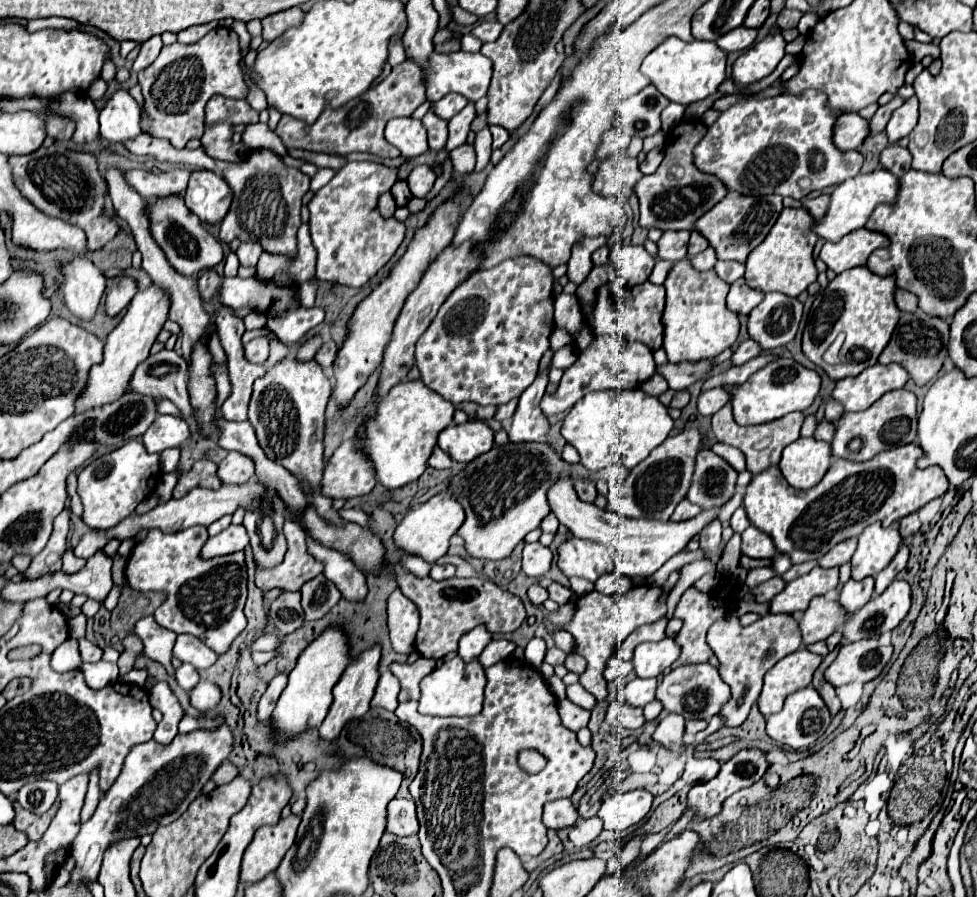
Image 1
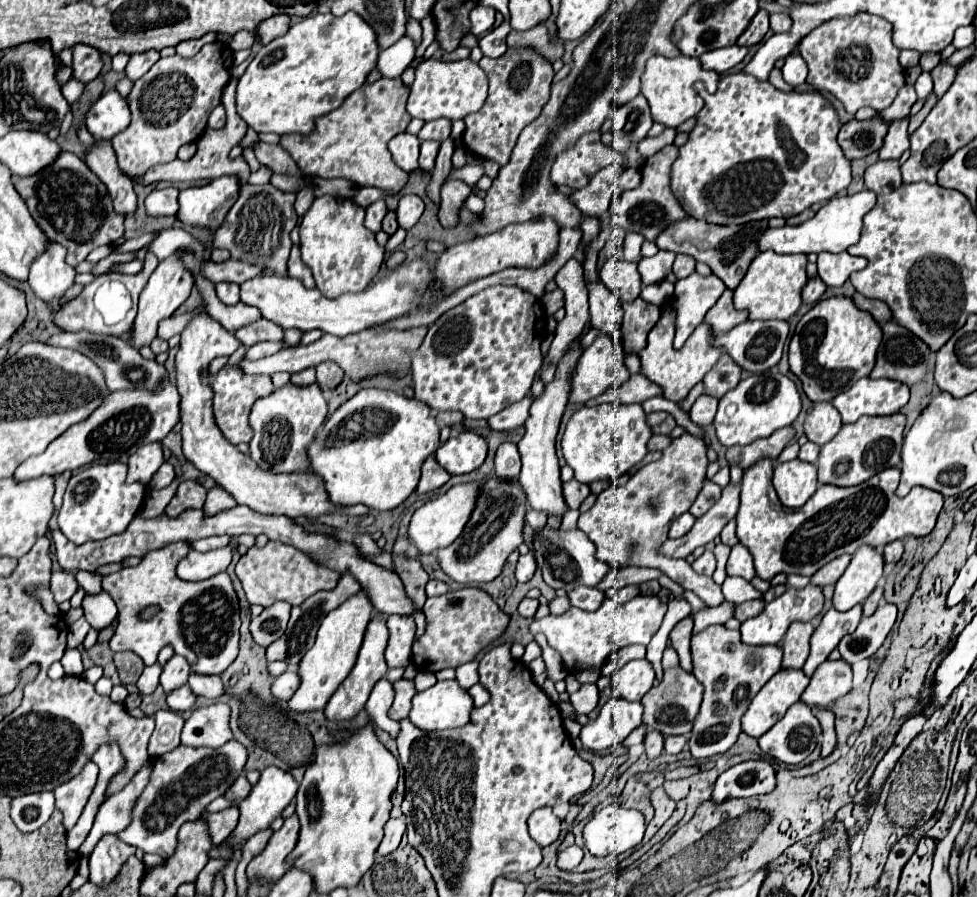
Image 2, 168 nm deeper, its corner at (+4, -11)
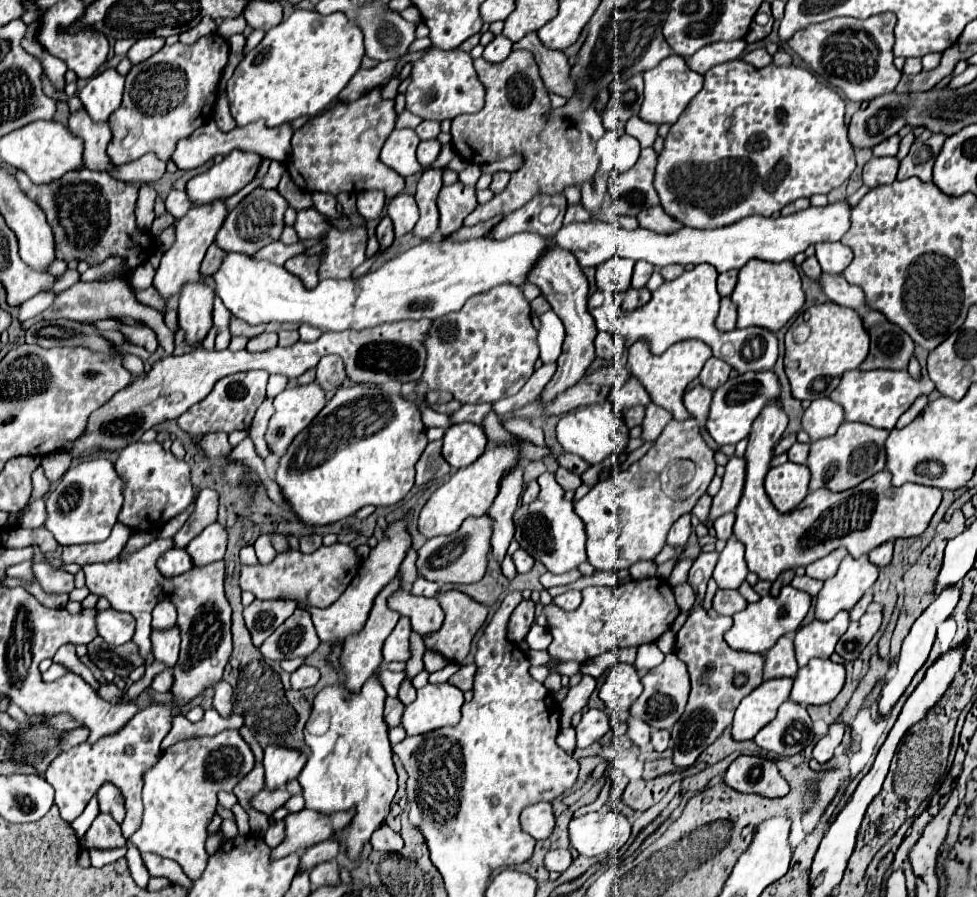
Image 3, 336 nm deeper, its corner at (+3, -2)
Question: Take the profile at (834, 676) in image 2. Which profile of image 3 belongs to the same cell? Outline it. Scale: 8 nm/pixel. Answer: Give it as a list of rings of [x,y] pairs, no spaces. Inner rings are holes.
[[[813,658],[809,660],[807,666],[799,668],[795,680],[793,680],[793,690],[791,690],[791,696],[789,700],[797,702],[797,704],[803,704],[803,706],[821,706],[821,704],[827,704],[831,702],[843,688],[845,684],[845,668],[841,664],[835,664],[831,660],[821,660],[821,658]]]

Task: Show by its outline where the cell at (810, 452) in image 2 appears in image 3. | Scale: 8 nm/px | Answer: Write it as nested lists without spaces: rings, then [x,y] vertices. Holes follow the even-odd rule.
[[[795,442],[787,452],[789,462],[795,462],[795,464],[805,464],[807,454],[809,454],[809,444],[801,444],[801,442]]]

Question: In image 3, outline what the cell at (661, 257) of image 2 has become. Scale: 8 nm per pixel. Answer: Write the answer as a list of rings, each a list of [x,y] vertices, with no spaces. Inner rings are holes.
[[[643,260],[635,264],[635,270],[633,270],[633,278],[631,278],[631,288],[641,288],[645,286],[645,282],[649,280],[653,272],[653,266],[651,264],[645,264]]]

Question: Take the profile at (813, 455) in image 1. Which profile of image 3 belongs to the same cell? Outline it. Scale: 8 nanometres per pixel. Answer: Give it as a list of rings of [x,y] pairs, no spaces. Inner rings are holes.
[[[785,462],[771,468],[765,476],[765,492],[777,512],[791,512],[807,496],[809,468],[793,462]]]

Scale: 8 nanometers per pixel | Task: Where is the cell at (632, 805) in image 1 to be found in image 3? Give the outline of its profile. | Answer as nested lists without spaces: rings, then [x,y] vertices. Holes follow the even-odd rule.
[[[601,810],[571,818],[567,832],[569,846],[581,856],[599,856],[613,848],[621,848],[631,836],[631,824],[613,810]]]

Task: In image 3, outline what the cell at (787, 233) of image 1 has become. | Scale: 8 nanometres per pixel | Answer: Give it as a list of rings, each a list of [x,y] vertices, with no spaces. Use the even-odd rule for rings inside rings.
[[[751,260],[745,268],[739,270],[739,280],[731,294],[731,300],[737,306],[737,328],[759,326],[769,332],[777,332],[789,322],[791,316],[801,310],[805,294],[793,262],[785,260],[781,264],[765,264],[761,260]]]

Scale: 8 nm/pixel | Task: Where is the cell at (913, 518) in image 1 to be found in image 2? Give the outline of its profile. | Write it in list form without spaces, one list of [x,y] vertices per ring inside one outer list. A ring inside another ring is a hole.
[[[892,541],[892,543],[884,545],[882,553],[884,553],[886,563],[892,563],[892,561],[896,563],[896,561],[900,561],[900,557],[902,557],[902,553],[904,553],[904,543],[902,543],[902,541]]]

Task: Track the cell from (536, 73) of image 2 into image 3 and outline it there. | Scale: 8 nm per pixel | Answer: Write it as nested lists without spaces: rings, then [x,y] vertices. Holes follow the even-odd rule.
[[[513,50],[501,64],[489,64],[483,58],[475,60],[475,70],[485,86],[485,106],[477,114],[457,116],[451,122],[451,144],[455,152],[469,164],[489,164],[513,154],[525,158],[521,170],[511,174],[511,182],[505,192],[497,194],[493,202],[479,204],[463,226],[485,222],[497,214],[509,214],[527,204],[537,194],[557,194],[571,184],[583,184],[591,180],[599,158],[589,138],[581,132],[557,132],[557,128],[569,128],[569,120],[551,116],[549,92],[539,76],[537,62],[531,52]]]

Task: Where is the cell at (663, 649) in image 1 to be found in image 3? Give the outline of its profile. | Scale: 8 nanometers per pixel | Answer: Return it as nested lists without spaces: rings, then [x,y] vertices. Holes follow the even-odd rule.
[[[619,662],[599,688],[599,698],[605,702],[609,712],[623,712],[631,708],[641,692],[643,684],[637,676],[635,666]]]

